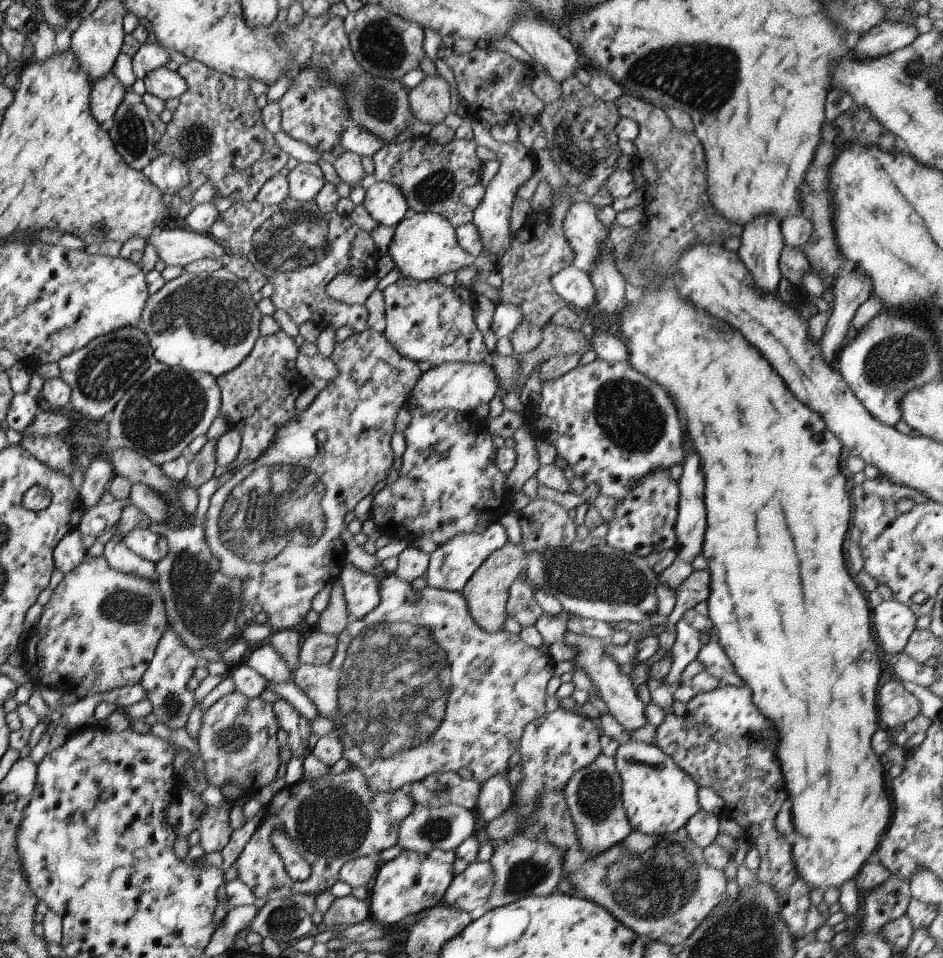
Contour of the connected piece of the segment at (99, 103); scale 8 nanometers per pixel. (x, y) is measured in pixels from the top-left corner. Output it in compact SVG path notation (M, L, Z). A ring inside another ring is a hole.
M112 72L92 83L89 94L89 112L103 130L108 130L113 114L123 100L123 94L125 94L125 87Z

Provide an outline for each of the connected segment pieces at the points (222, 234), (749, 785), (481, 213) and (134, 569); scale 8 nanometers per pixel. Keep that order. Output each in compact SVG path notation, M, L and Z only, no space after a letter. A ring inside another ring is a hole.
M289 195L276 205L259 204L255 199L249 202L232 203L223 212L218 212L217 218L209 227L208 236L217 241L222 248L232 256L241 256L257 269L267 282L273 285L270 300L275 309L281 309L298 325L302 322L313 322L318 327L331 322L334 328L349 326L357 334L367 327L368 317L364 305L345 305L333 300L326 293L327 283L341 273L364 276L364 270L371 268L371 257L376 257L371 235L359 228L349 215L339 215L335 210L329 214L321 214L315 201L298 202Z
M719 684L709 692L694 694L685 704L685 714L667 713L655 728L653 746L669 755L698 787L709 788L723 801L722 814L734 820L759 855L756 880L769 884L779 900L779 916L793 940L816 932L824 919L809 902L810 886L803 882L791 860L791 841L773 826L787 792L775 750L779 736L773 724L751 702L748 686Z
M476 124L473 131L474 139L478 145L485 146L491 150L495 154L495 158L499 160L500 165L497 174L493 176L493 180L487 186L484 186L483 198L481 198L479 206L473 209L471 223L477 228L483 250L496 256L498 260L509 249L513 238L509 223L511 204L516 196L515 192L517 192L517 188L523 182L527 182L527 179L531 178L536 168L536 162L534 160L534 152L525 148L518 140L504 143L493 140L487 129L485 125Z
M109 539L104 544L102 555L109 568L113 568L121 574L133 574L137 578L149 580L151 584L157 584L154 563L133 554L122 541L115 542L115 540Z

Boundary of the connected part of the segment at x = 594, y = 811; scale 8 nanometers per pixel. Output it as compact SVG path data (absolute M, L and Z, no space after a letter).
M603 753L597 754L591 764L573 772L562 789L579 848L591 856L603 850L612 851L632 831L622 807L620 790L621 781L615 770L614 757Z

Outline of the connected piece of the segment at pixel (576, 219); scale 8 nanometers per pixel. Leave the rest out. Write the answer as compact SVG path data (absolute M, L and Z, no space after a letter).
M581 197L573 200L571 206L567 208L562 222L562 229L565 240L573 250L572 265L579 268L579 270L583 270L583 272L589 272L591 266L595 264L597 256L599 256L601 244L605 242L605 238L608 238L609 228L603 228L603 224L595 216L595 207L586 198Z

